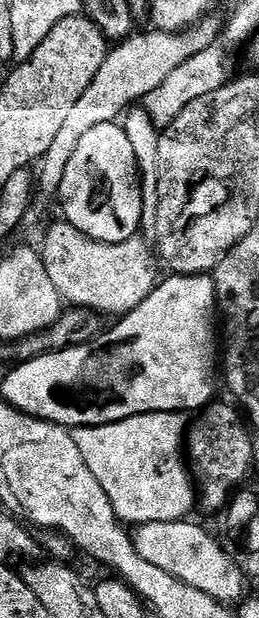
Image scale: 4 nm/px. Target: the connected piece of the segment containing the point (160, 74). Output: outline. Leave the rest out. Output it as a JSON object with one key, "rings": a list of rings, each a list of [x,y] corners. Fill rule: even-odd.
{"rings":[[[204,19],[193,28],[181,33],[137,32],[125,41],[120,41],[111,51],[108,51],[105,62],[97,72],[97,77],[89,84],[85,94],[81,94],[69,118],[61,126],[53,146],[45,153],[37,164],[37,187],[33,197],[34,210],[27,213],[26,223],[35,224],[39,220],[37,212],[43,212],[50,200],[59,195],[59,187],[65,179],[65,170],[69,166],[69,158],[73,158],[73,150],[81,143],[81,138],[93,130],[93,126],[110,124],[118,121],[130,106],[136,105],[165,82],[173,70],[184,64],[189,58],[198,55],[202,50],[214,43],[218,36],[218,27],[213,27],[211,19]]]}

